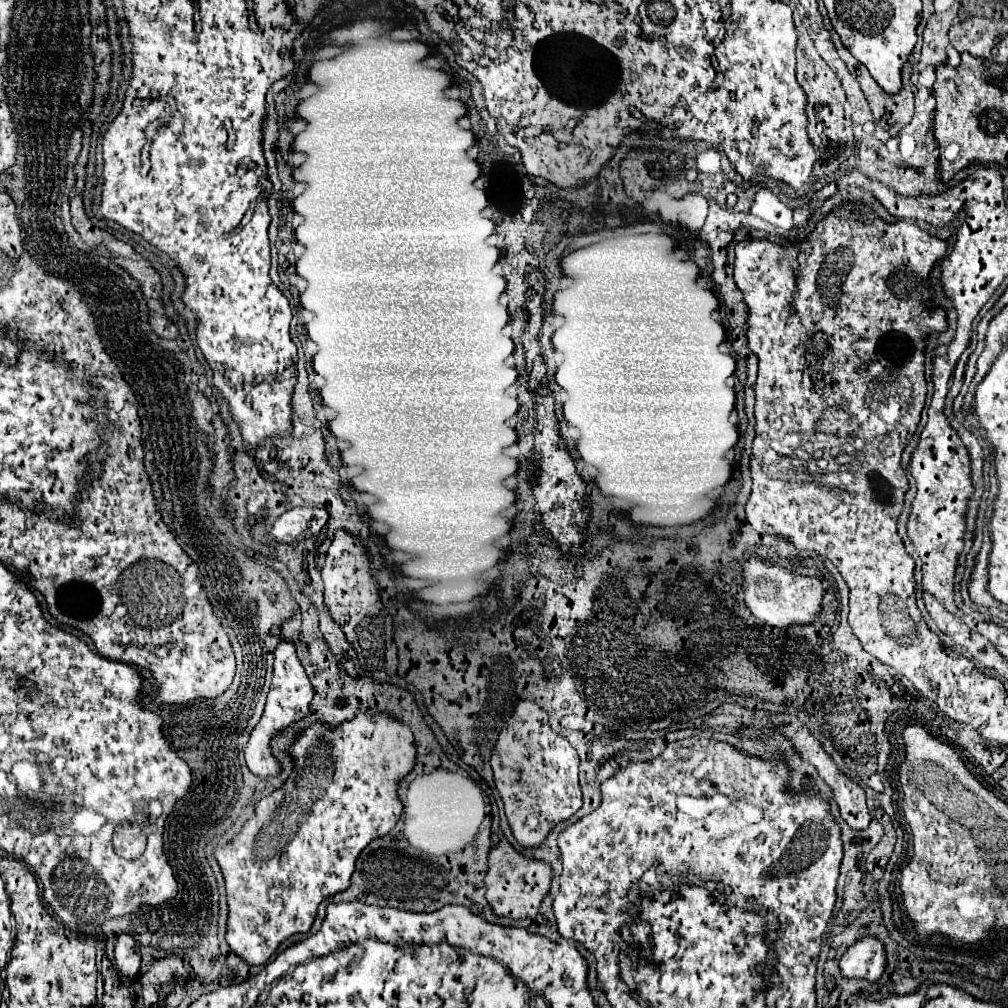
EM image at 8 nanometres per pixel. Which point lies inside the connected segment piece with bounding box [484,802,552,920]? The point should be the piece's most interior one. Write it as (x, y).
(515, 885)

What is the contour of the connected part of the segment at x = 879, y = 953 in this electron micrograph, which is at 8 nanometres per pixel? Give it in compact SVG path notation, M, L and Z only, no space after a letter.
M860 938L846 950L846 954L840 960L840 970L844 978L866 978L870 982L876 982L884 968L886 968L886 950L884 944L876 938Z

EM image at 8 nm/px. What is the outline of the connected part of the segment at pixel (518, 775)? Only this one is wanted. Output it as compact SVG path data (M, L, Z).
M518 702L514 714L498 732L490 754L490 766L514 838L522 846L542 844L554 824L568 820L582 806L578 754L566 738L554 734L548 714L536 702Z

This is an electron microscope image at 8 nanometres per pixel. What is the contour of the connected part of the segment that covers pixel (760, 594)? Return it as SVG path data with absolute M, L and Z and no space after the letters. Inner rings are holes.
M750 556L742 564L742 588L744 588L744 602L750 612L764 624L776 628L788 628L790 624L806 624L814 622L820 604L822 604L822 582L818 578L800 576L790 572L780 564L772 564L762 560L760 556Z

